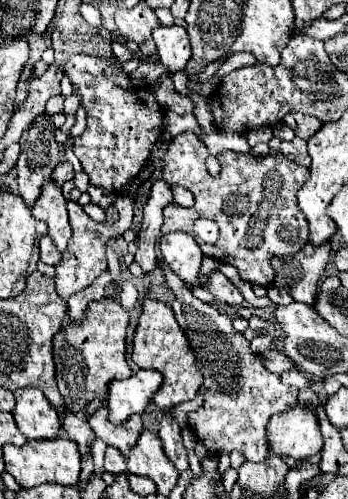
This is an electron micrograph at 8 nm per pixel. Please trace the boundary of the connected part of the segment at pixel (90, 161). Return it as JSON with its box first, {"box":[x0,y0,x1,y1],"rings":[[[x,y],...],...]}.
{"box":[64,55,164,193],"rings":[[[74,55],[66,67],[64,75],[72,81],[74,93],[80,95],[80,105],[86,109],[88,127],[82,135],[74,139],[74,153],[82,163],[82,169],[88,173],[90,183],[108,191],[108,193],[124,193],[130,183],[138,177],[142,167],[148,163],[154,145],[160,141],[164,133],[164,109],[156,101],[154,93],[144,87],[134,87],[130,75],[122,71],[122,63],[116,55],[112,59],[98,59],[92,55]]]}

